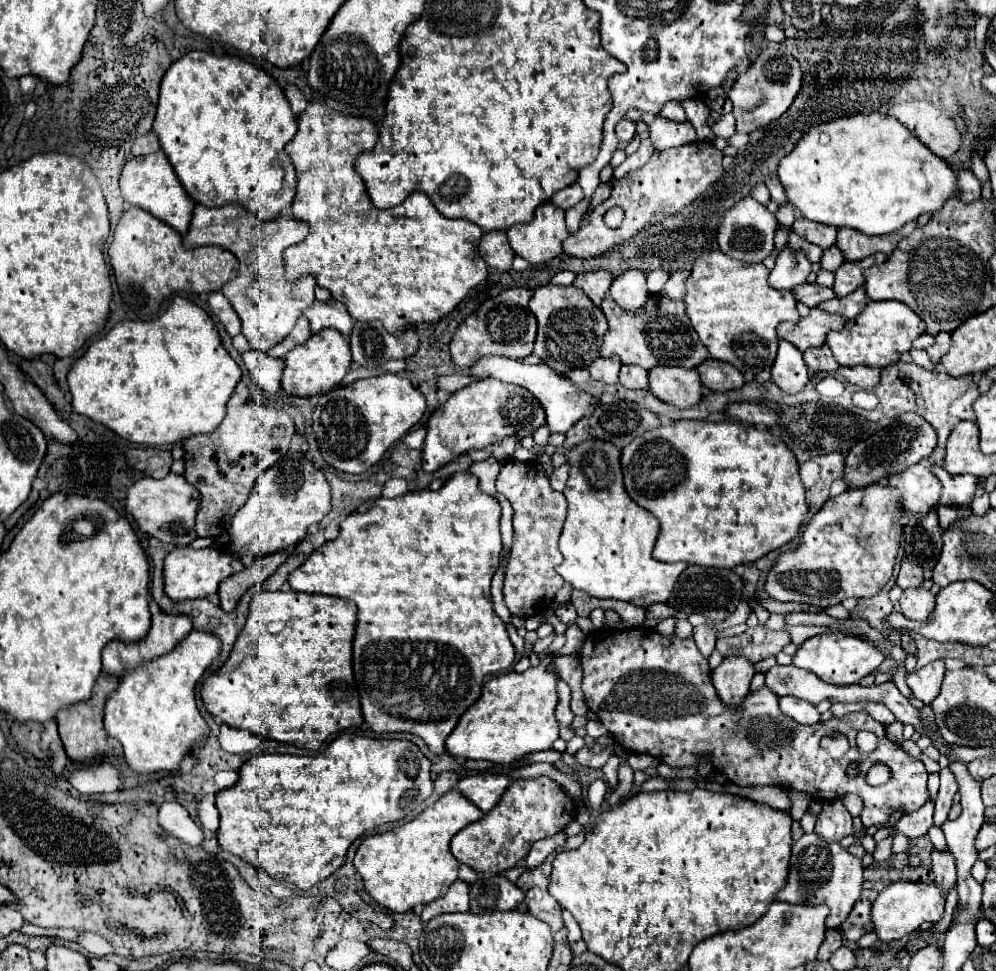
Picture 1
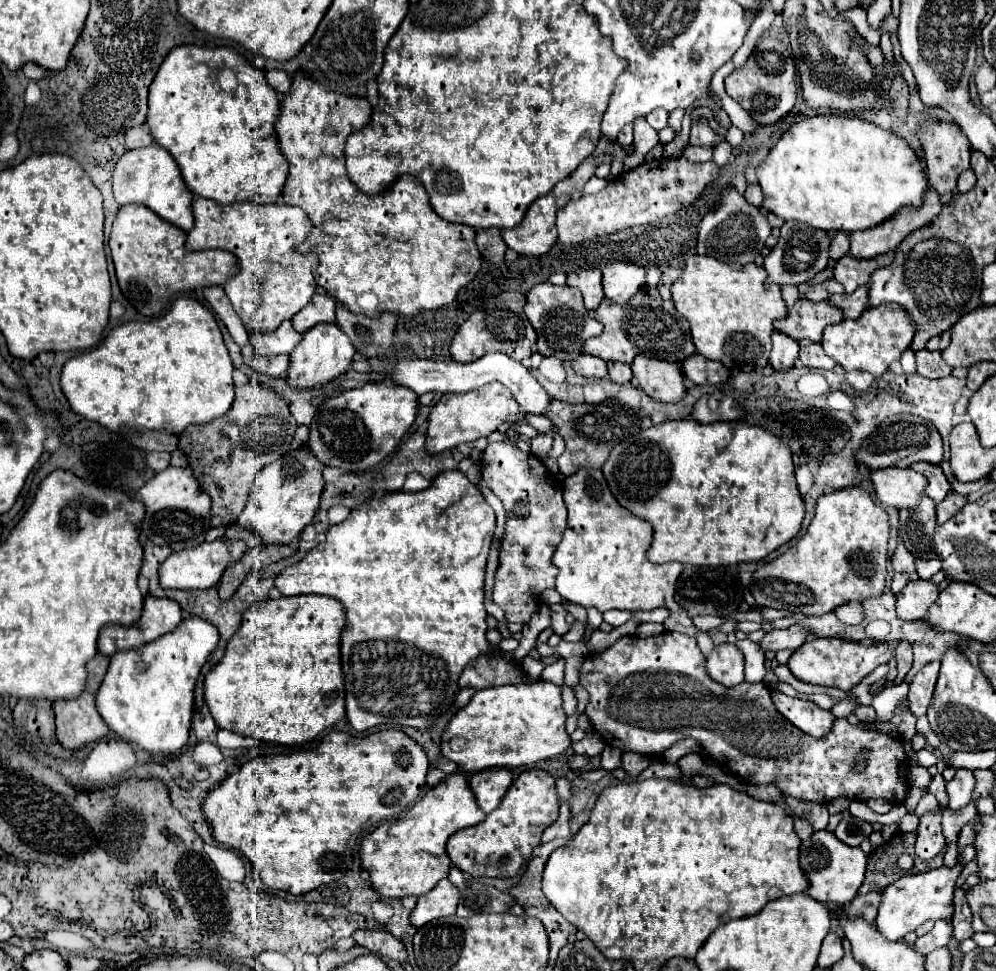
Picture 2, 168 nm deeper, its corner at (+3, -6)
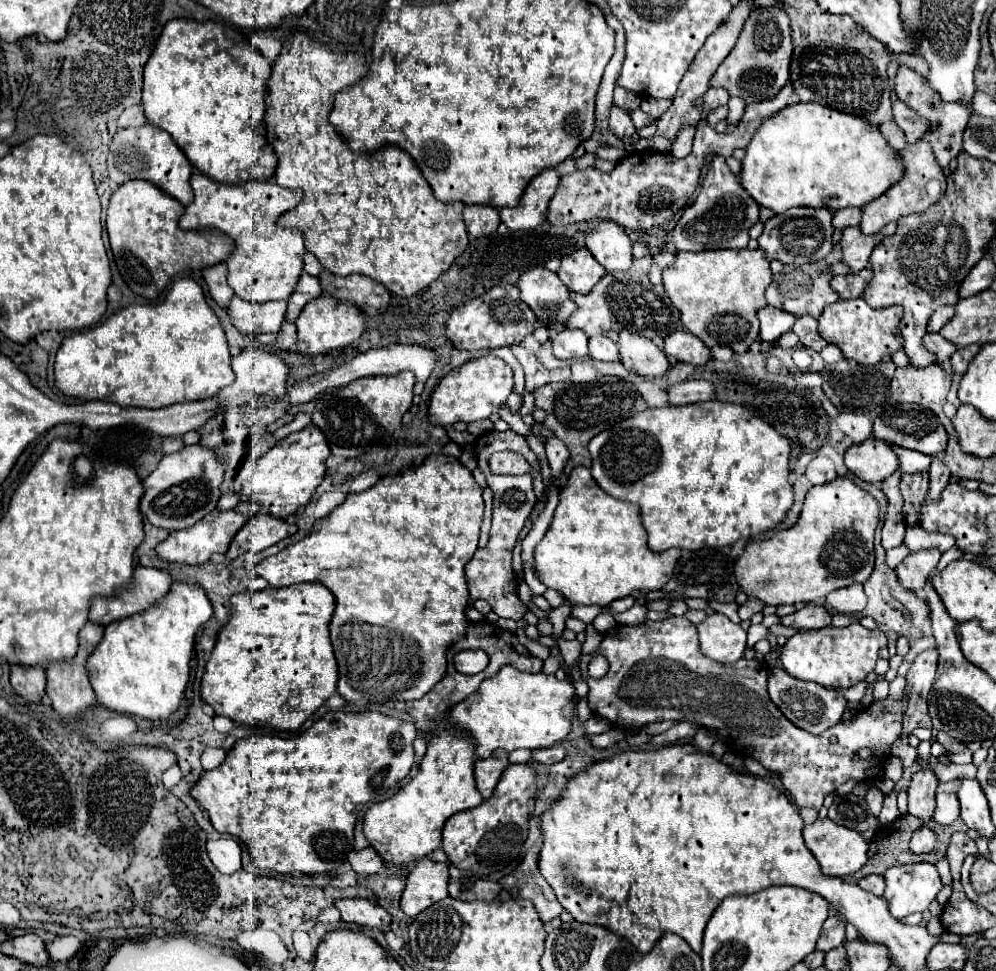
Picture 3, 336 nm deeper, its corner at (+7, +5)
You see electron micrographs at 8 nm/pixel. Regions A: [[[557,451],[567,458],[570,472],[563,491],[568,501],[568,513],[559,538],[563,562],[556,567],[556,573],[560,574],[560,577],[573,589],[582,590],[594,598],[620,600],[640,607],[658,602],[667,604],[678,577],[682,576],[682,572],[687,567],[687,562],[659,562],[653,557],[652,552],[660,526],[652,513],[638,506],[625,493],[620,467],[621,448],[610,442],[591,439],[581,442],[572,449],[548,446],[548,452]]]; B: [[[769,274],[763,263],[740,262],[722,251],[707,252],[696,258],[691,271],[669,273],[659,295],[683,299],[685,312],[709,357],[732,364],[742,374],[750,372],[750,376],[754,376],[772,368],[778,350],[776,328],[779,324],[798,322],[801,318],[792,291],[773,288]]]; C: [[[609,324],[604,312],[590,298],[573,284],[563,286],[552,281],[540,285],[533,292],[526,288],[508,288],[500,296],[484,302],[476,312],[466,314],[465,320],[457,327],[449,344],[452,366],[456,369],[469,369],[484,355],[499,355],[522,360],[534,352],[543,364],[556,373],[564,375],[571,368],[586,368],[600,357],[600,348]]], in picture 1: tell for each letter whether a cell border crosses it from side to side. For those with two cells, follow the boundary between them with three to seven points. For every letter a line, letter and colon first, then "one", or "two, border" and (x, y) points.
A: one
B: two, border (690, 271), (684, 283), (683, 299)
C: two, border (533, 292), (527, 304), (536, 320), (536, 336), (533, 351)

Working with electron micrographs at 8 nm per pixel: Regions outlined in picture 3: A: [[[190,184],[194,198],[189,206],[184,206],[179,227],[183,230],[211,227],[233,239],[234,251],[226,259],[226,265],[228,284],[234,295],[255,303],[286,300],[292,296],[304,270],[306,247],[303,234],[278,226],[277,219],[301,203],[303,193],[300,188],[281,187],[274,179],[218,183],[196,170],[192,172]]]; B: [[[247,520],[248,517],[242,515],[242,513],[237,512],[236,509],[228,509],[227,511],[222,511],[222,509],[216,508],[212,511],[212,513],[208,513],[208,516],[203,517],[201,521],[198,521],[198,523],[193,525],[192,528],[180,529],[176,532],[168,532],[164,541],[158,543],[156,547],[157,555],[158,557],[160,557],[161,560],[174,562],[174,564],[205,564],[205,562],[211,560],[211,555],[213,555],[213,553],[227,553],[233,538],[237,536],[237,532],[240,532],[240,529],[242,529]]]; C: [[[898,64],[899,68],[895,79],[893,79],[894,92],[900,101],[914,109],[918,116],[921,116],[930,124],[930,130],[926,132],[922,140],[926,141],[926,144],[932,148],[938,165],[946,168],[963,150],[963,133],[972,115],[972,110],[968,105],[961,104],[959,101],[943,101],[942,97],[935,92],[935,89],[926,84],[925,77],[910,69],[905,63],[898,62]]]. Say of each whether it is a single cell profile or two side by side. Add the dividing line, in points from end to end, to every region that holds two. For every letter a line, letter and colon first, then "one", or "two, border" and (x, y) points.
A: one
B: one
C: one

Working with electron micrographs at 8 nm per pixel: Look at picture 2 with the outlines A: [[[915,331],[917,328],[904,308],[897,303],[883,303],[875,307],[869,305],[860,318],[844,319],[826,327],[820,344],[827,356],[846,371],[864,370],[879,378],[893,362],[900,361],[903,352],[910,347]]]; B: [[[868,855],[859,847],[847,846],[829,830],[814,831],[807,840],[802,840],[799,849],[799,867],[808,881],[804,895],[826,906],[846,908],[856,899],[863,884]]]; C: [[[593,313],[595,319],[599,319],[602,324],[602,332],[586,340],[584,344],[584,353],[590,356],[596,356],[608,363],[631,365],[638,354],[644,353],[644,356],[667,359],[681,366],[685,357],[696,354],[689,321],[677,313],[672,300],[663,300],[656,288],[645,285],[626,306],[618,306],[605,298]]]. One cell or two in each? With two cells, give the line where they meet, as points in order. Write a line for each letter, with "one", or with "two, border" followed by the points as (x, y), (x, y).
A: one
B: one
C: one

